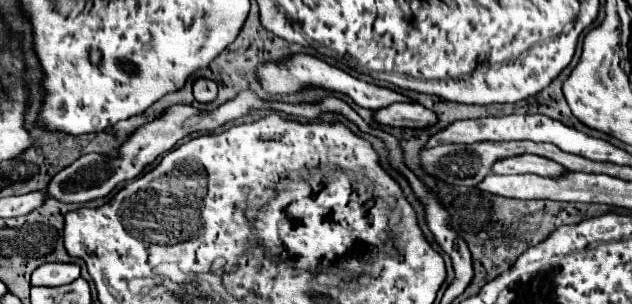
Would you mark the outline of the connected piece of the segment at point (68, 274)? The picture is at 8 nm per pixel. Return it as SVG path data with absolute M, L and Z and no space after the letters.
M44 263L34 269L32 285L58 287L80 277L80 267L76 263Z

